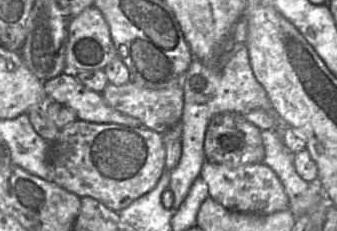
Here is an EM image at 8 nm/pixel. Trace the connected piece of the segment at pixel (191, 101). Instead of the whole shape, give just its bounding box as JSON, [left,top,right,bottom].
[168,24,276,214]

